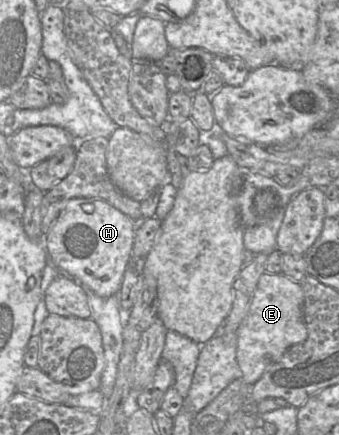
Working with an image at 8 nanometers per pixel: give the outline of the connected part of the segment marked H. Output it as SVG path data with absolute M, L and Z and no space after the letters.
M73 198L62 208L43 237L52 265L99 297L118 294L124 272L132 259L137 224L101 199Z

